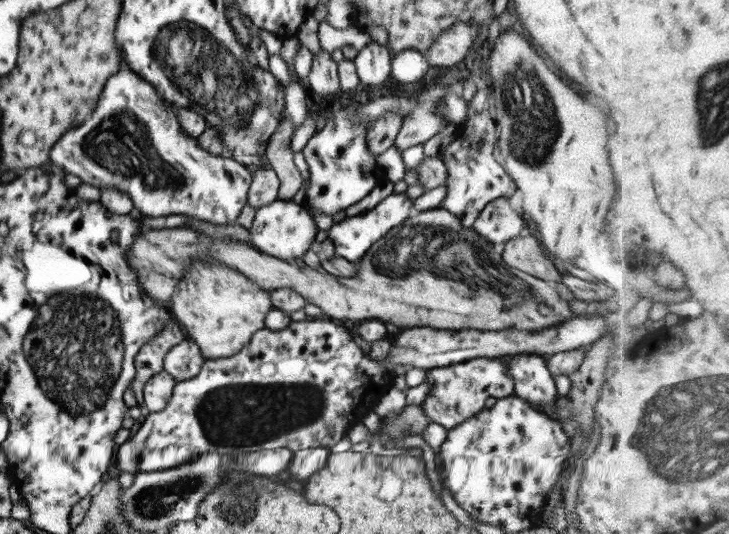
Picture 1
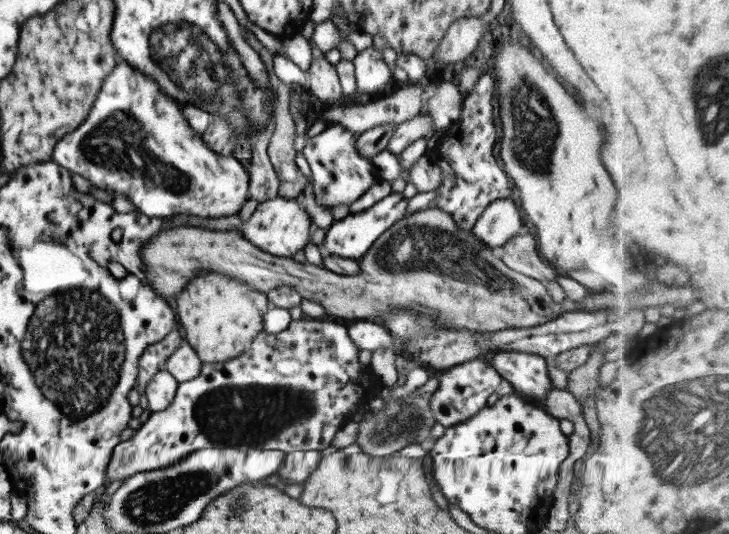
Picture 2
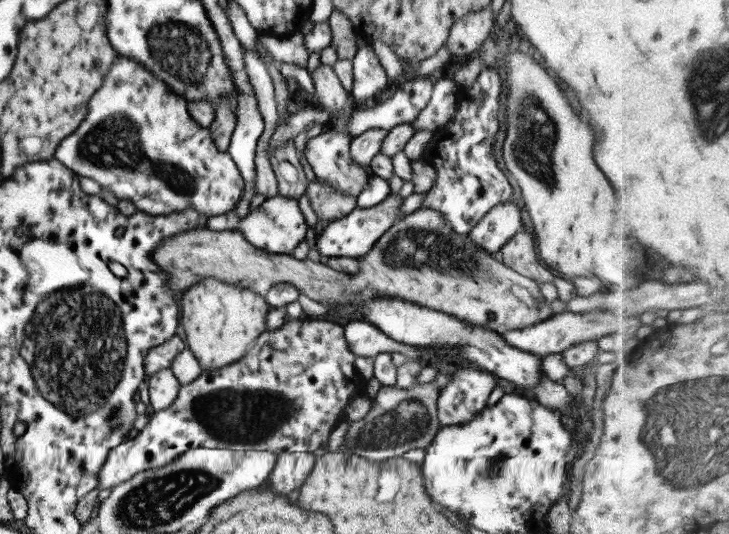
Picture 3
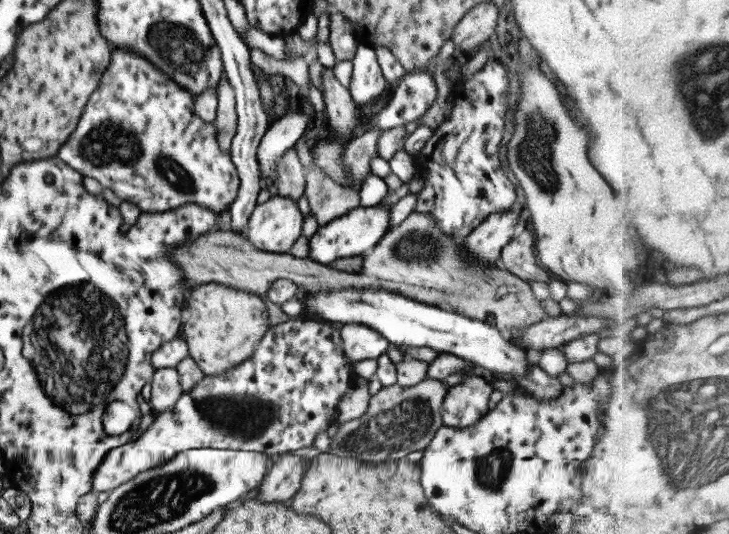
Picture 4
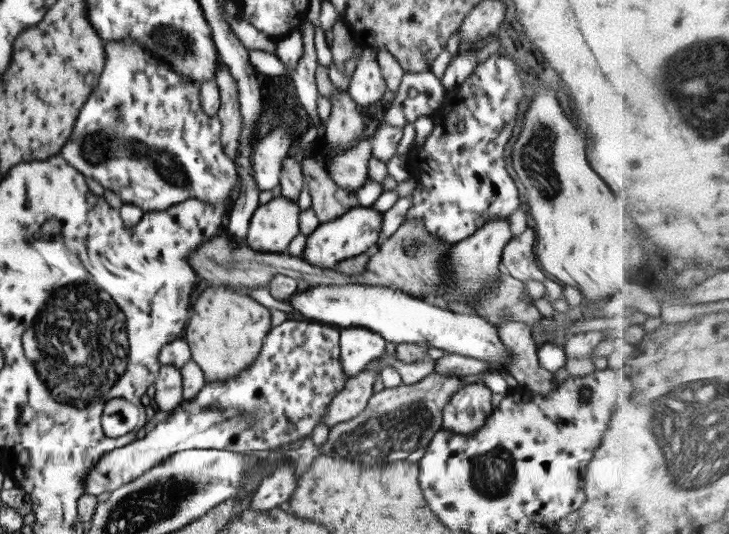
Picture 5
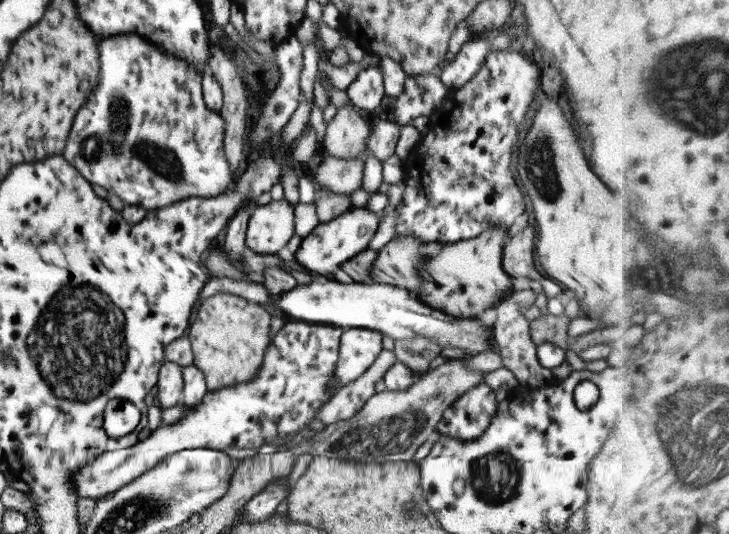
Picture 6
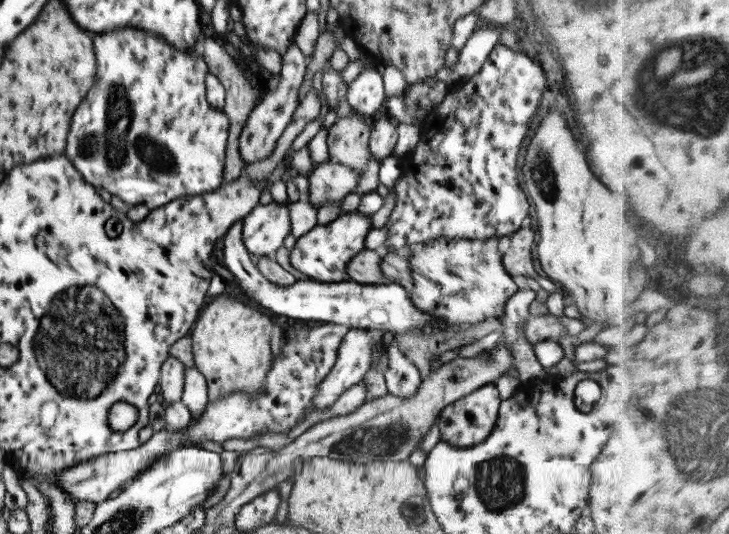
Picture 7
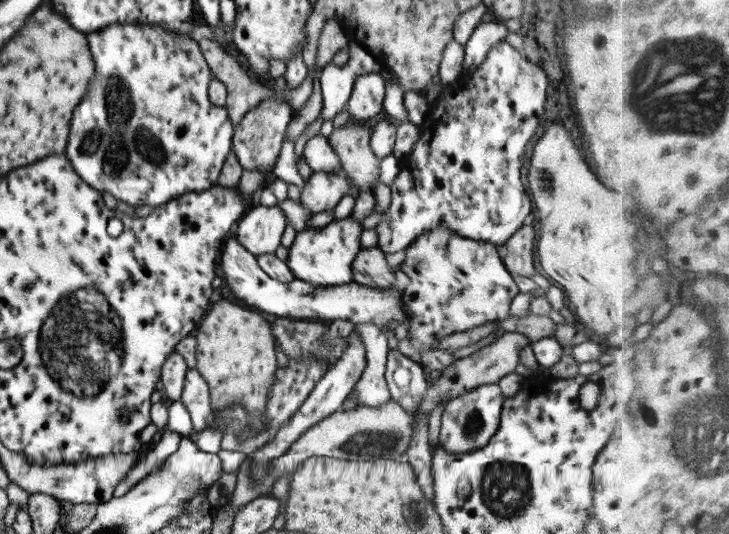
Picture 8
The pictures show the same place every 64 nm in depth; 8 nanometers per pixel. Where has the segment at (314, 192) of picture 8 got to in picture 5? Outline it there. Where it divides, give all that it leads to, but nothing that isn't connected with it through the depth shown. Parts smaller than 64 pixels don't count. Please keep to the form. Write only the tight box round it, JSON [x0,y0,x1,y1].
[324,136,371,191]

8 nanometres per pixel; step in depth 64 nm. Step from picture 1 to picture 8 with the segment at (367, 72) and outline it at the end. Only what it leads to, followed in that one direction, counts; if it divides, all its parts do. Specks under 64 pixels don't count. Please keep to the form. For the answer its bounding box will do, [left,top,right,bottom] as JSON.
[347,73,385,122]

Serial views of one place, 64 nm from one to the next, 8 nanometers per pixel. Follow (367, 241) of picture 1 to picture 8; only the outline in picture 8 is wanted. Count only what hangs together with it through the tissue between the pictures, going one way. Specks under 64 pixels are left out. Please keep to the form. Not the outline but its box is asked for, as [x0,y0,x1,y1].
[284,217,362,286]

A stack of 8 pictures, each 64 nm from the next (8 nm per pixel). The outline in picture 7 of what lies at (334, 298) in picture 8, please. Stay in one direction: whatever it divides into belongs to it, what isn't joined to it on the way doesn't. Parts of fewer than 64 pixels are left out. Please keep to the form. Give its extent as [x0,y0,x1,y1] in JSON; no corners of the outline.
[222,220,431,333]

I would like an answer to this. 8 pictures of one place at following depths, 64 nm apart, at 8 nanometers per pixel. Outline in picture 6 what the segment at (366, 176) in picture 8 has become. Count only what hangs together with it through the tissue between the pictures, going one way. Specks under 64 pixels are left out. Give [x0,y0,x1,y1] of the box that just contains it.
[323,104,369,159]

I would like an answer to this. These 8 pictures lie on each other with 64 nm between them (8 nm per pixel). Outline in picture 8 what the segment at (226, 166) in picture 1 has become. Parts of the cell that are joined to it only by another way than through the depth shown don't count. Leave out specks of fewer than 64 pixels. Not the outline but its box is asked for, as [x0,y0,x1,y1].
[63,23,234,207]

